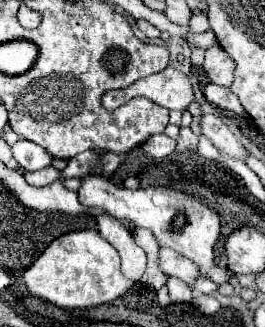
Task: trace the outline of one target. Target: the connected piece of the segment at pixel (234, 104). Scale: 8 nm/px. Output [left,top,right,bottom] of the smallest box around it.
[203,82,245,114]

